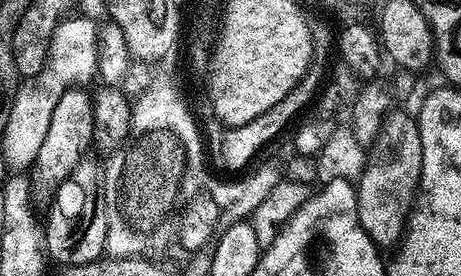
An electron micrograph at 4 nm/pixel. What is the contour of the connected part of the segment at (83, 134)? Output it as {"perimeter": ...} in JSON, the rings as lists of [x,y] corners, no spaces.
{"perimeter":[[[84,87],[67,89],[55,104],[54,111],[50,114],[50,125],[46,127],[46,135],[42,138],[42,148],[38,150],[34,164],[34,181],[39,188],[41,185],[49,191],[55,190],[72,173],[80,158],[85,156],[87,149],[84,148],[93,144],[96,116],[92,110],[94,97],[88,91]]]}

